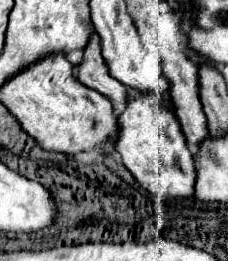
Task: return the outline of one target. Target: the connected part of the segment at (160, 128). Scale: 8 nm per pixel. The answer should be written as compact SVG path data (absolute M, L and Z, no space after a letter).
M131 93L127 109L119 115L119 127L121 129L115 141L115 151L121 153L123 165L131 171L143 189L157 197L193 197L193 183L197 179L193 155L187 149L177 117L161 107L155 95Z

